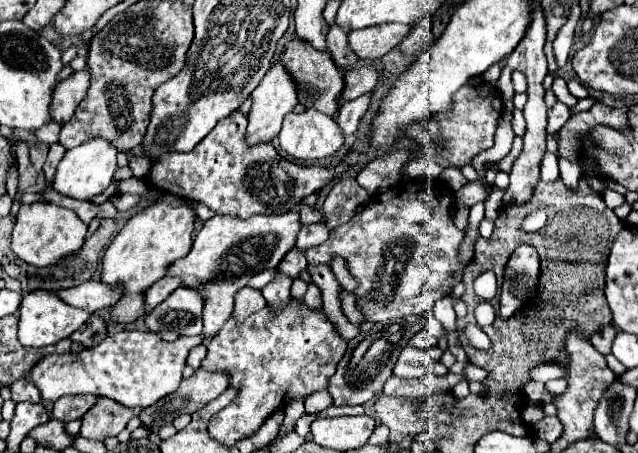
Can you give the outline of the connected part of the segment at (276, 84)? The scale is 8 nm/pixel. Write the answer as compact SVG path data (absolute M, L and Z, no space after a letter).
M279 61L265 73L265 77L261 79L261 83L251 93L251 99L253 99L253 105L251 105L251 111L247 115L249 125L247 125L247 133L245 133L247 145L253 147L253 145L259 145L259 143L271 143L277 137L279 129L281 129L283 117L287 113L291 113L293 107L297 105L295 85L293 85L291 77L287 75L287 71L283 69L283 65Z

